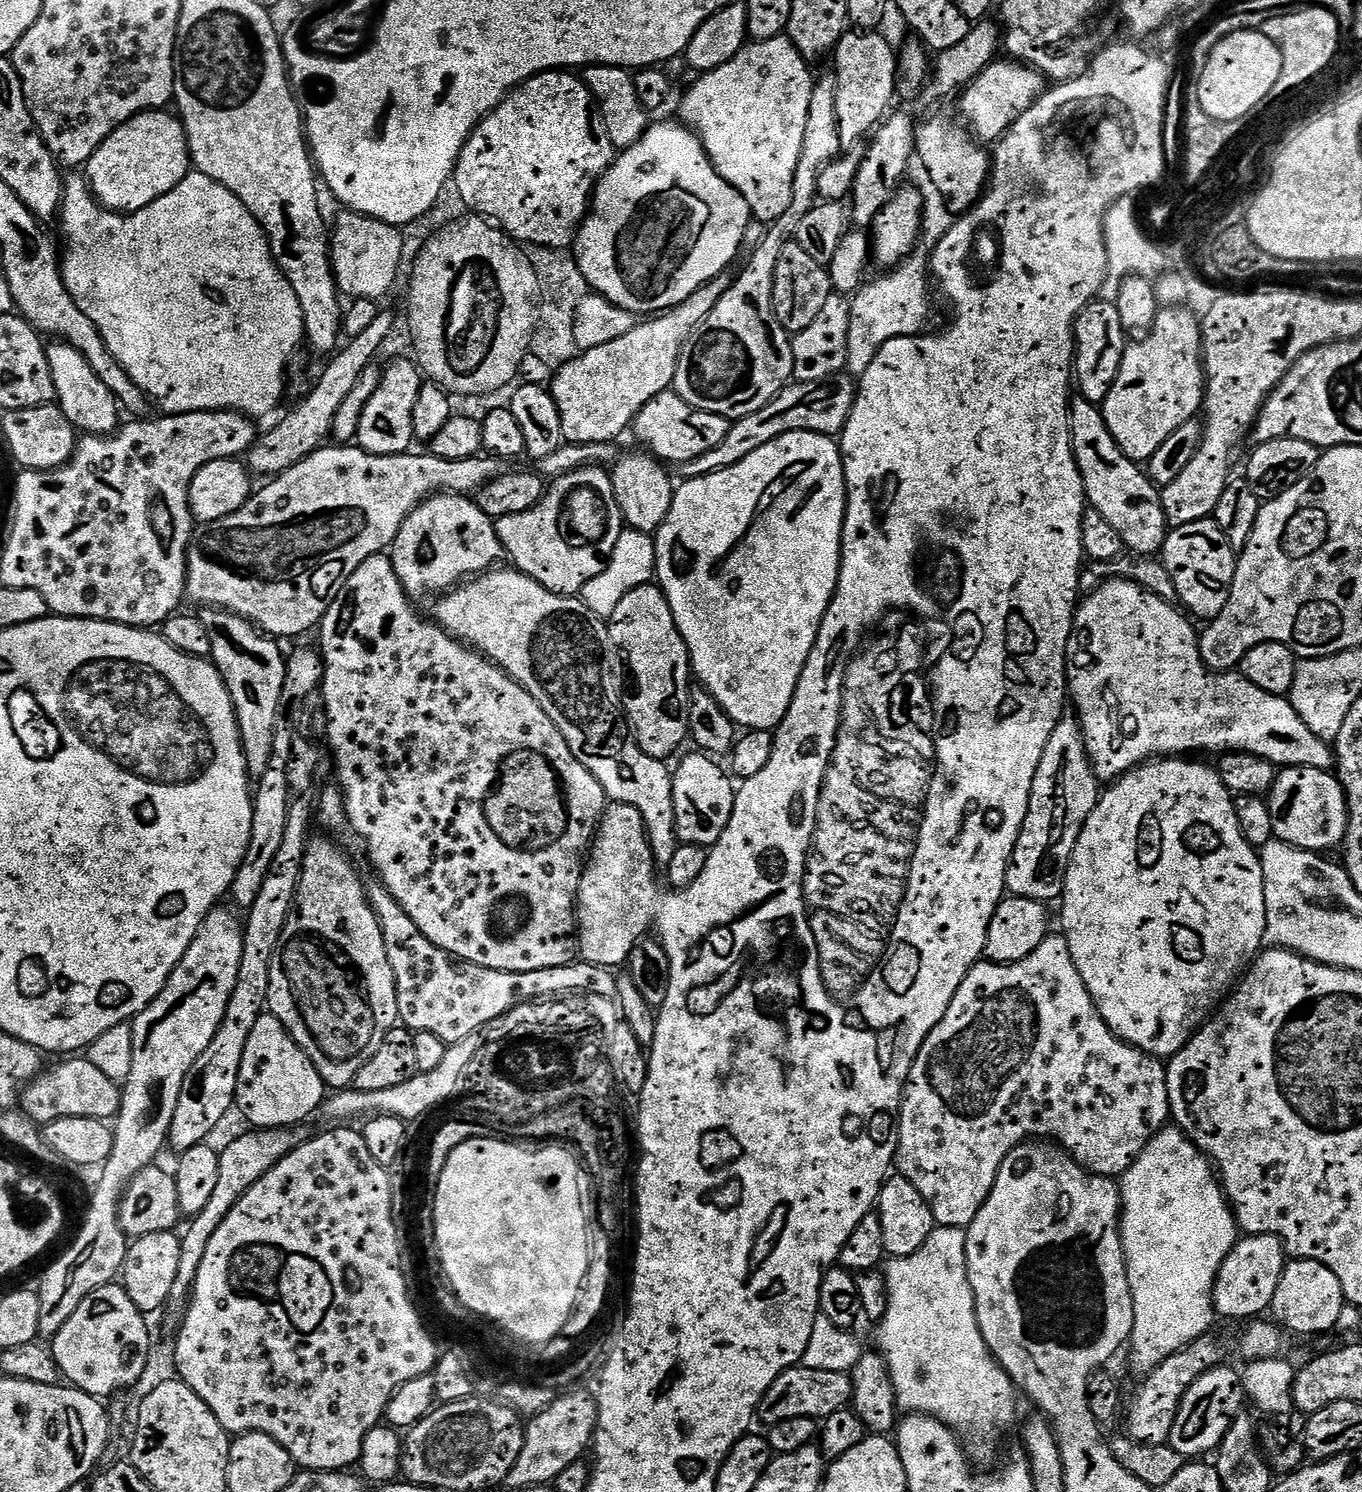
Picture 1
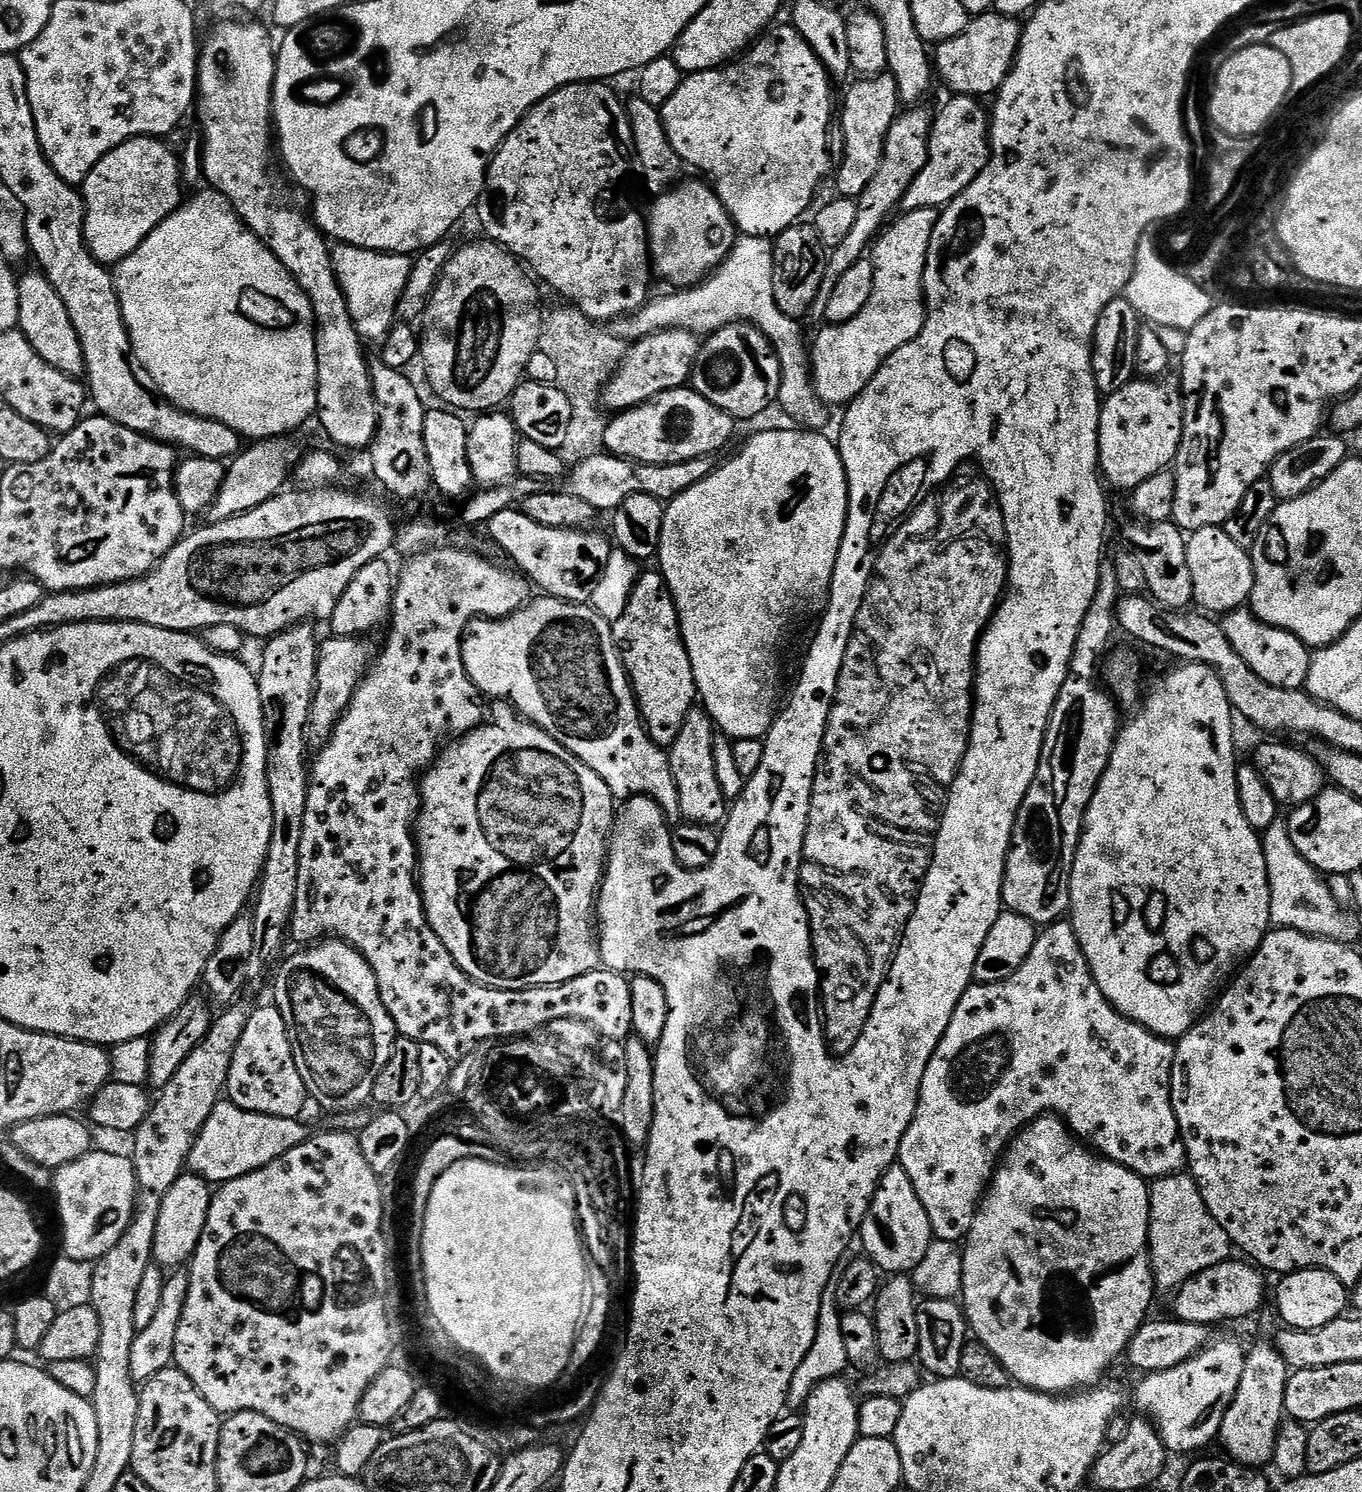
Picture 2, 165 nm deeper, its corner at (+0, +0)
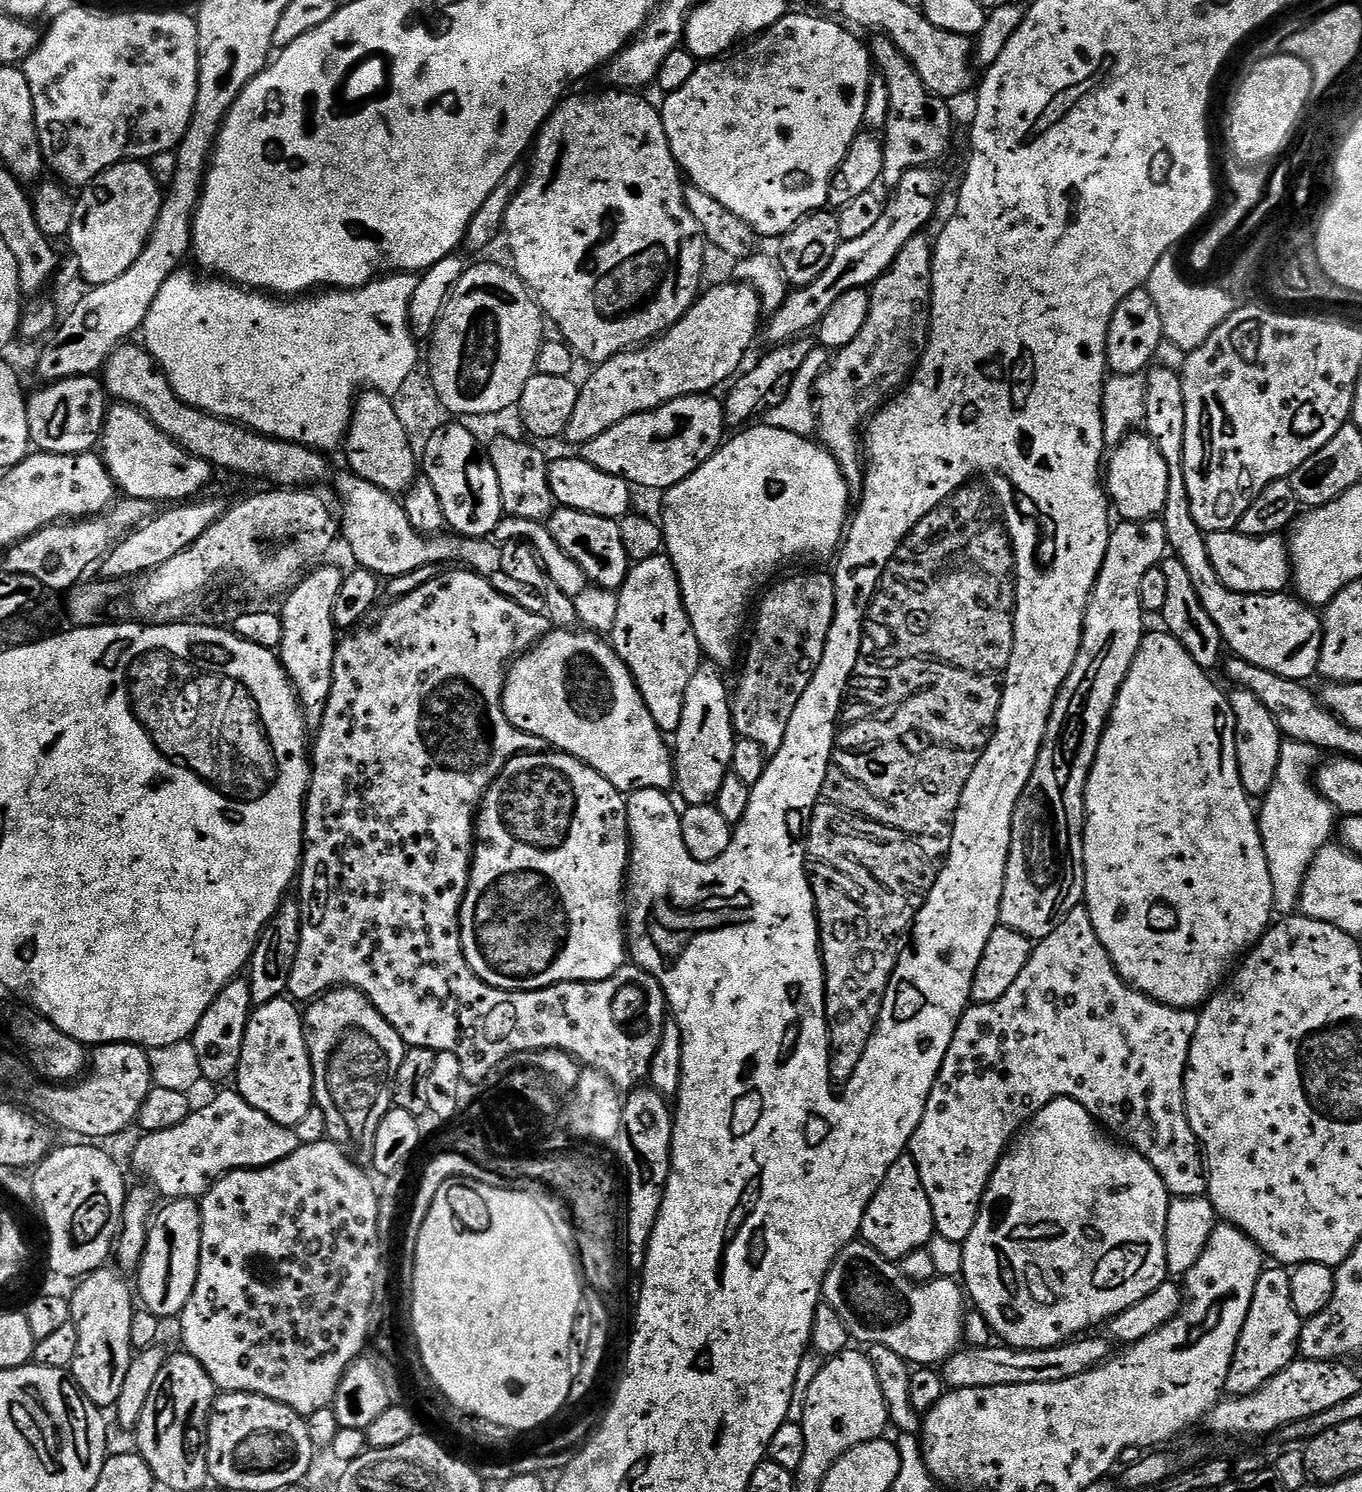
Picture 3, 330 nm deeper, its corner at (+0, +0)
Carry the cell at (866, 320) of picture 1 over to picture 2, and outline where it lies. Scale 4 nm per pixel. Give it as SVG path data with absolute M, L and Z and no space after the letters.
M919 208L901 213L901 217L896 222L894 220L873 243L870 259L874 266L874 287L861 313L844 324L823 325L824 328L817 334L814 342L812 341L809 353L812 382L816 395L825 404L850 404L873 380L885 358L907 342L913 341L922 332L927 316L927 301L924 298L926 258L929 254L930 238L933 237L934 226L940 220L940 213L939 209L934 208Z

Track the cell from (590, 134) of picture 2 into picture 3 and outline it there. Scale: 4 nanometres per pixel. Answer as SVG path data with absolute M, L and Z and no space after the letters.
M608 91L612 92L600 92L597 96L569 95L549 111L547 120L540 125L539 132L535 133L534 147L530 152L532 165L527 165L524 183L520 185L506 210L503 230L506 240L508 236L508 248L512 251L510 264L516 275L528 285L541 313L560 327L559 335L563 342L581 361L589 360L589 365L592 366L605 364L619 352L627 352L629 348L655 340L661 332L675 326L692 309L702 291L700 279L704 276L704 248L706 249L706 241L698 221L690 212L690 206L686 206L686 184L682 179L682 169L670 150L661 109L657 105L655 108L650 101L643 100L640 97L643 95L635 91Z

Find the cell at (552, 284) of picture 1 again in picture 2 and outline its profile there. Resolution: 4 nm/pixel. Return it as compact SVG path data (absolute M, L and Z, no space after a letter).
M566 302L556 303L560 304L552 304L549 308L547 305L543 311L537 351L555 361L558 369L558 380L555 385L570 400L572 421L562 450L567 455L576 456L575 458L593 456L604 448L605 442L607 421L605 417L600 416L601 409L598 407L603 384L624 360L630 342L605 329L600 330L601 327L575 305Z

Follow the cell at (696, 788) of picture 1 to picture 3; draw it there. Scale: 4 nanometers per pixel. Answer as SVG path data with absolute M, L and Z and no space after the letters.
M711 662L701 663L699 670L690 678L690 686L686 686L686 702L682 706L682 722L674 733L674 788L680 791L685 805L711 805L718 794L718 786L722 786L722 778L732 767L732 755L737 742L735 728L732 727L732 706L730 688L724 685L720 677L721 669Z

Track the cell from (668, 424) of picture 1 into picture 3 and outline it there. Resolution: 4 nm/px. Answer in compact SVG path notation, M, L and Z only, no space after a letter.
M712 394L683 396L649 412L634 414L583 445L583 459L606 474L627 480L637 489L673 488L707 462L726 439L724 406L714 397Z

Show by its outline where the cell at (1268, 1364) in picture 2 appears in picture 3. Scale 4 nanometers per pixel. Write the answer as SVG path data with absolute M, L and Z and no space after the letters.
M1268 1266L1261 1272L1258 1286L1254 1286L1250 1314L1246 1314L1238 1346L1234 1350L1230 1374L1226 1378L1229 1397L1254 1394L1297 1359L1302 1318L1298 1310L1294 1310L1294 1302L1290 1298L1291 1277L1291 1271L1284 1266Z

